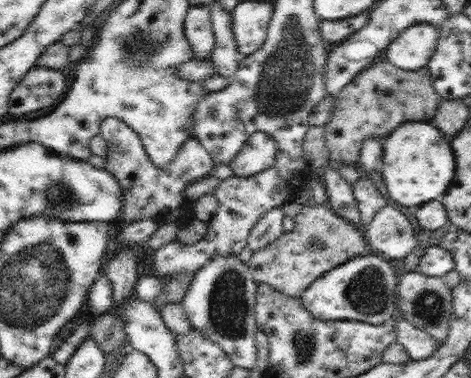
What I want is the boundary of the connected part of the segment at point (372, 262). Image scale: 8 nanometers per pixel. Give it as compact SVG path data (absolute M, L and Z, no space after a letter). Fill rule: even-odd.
M357 256L316 278L301 296L302 305L319 320L354 320L381 325L397 311L399 276L379 256Z

